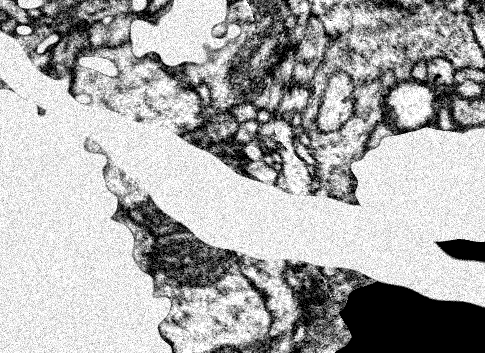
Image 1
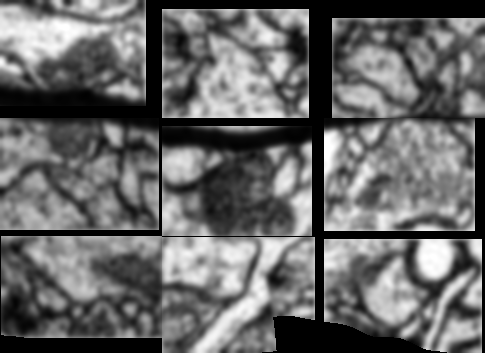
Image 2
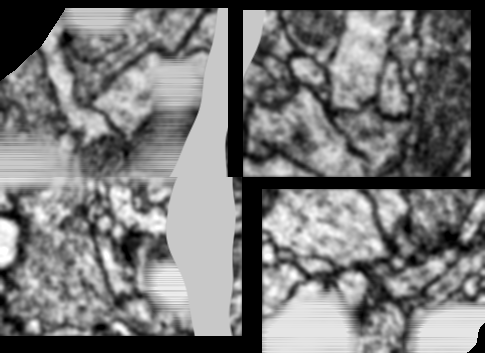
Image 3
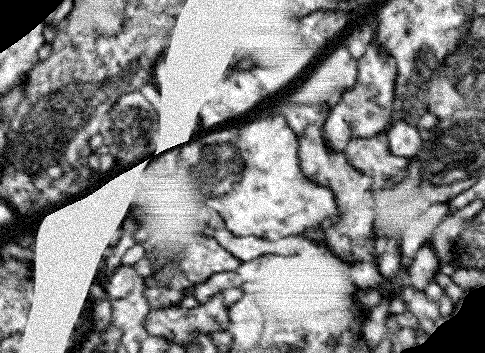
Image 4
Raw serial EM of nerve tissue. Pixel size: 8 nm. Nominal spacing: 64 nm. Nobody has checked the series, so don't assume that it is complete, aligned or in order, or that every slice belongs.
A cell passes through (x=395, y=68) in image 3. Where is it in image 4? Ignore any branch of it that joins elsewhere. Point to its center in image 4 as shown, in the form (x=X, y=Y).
(x=404, y=141)

